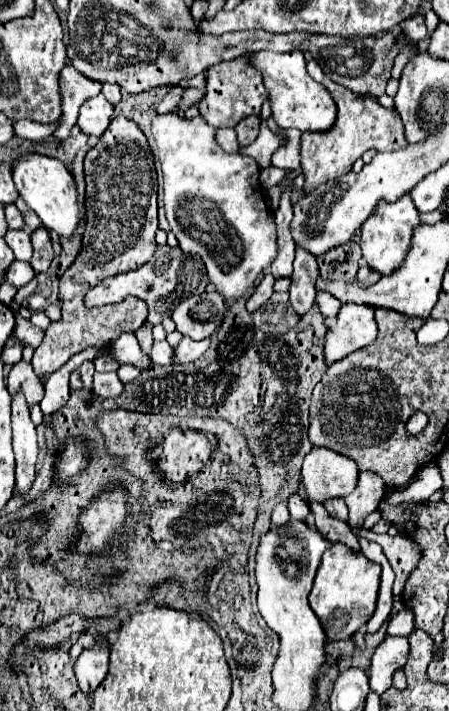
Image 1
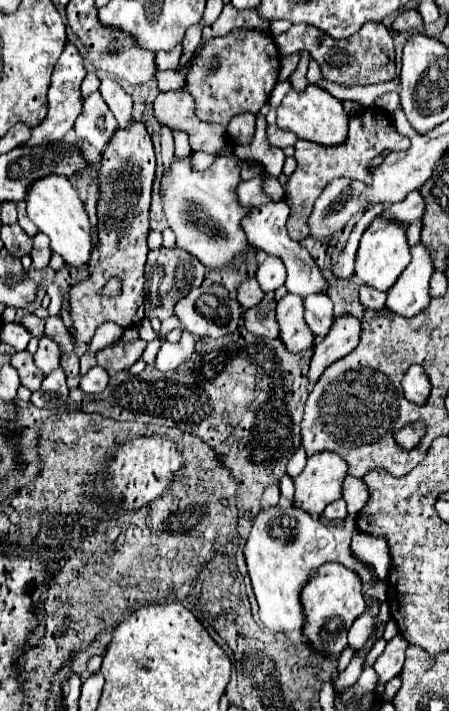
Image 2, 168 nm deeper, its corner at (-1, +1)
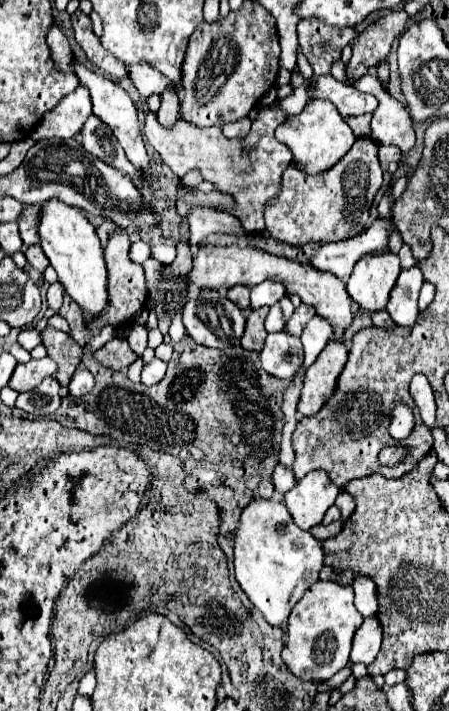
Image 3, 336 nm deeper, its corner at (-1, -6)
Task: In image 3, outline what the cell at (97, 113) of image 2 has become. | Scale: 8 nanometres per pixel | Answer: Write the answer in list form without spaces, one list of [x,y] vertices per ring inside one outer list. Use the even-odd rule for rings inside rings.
[[[90,115],[90,119],[82,127],[82,147],[100,161],[104,161],[106,165],[112,165],[124,171],[130,179],[136,179],[136,169],[126,159],[124,149],[120,147],[112,129],[106,123],[98,121],[94,115]]]

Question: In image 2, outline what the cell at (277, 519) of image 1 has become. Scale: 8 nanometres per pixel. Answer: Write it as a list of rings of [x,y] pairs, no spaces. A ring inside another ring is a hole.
[[[268,486],[262,496],[262,508],[274,508],[280,502],[280,490],[278,486]]]

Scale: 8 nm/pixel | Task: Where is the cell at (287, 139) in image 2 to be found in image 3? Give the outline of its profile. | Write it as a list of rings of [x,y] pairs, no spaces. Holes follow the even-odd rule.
[[[290,85],[278,87],[276,101],[270,107],[262,107],[258,111],[258,117],[254,119],[254,125],[250,133],[244,139],[226,139],[220,127],[196,127],[186,123],[182,125],[182,119],[172,129],[164,129],[154,113],[146,115],[146,127],[144,135],[146,141],[162,155],[164,163],[178,175],[184,177],[188,171],[198,169],[202,179],[212,183],[216,191],[232,195],[234,207],[228,211],[234,215],[244,231],[248,233],[264,233],[264,207],[274,193],[280,189],[280,179],[286,167],[292,163],[290,149],[276,141],[274,129],[288,119],[288,115],[278,107],[278,101],[292,93]]]

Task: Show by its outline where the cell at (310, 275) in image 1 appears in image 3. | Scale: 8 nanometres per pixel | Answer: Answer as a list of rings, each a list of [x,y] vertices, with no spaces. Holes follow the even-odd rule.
[[[286,331],[270,333],[260,351],[262,369],[278,379],[290,379],[302,367],[302,343]]]

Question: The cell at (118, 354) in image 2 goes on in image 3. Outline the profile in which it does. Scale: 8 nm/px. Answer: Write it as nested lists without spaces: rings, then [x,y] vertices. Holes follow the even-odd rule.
[[[120,337],[108,341],[102,349],[98,349],[98,351],[94,353],[94,357],[96,357],[102,365],[112,367],[112,369],[118,369],[118,371],[124,371],[126,367],[130,367],[130,365],[138,359],[136,353],[130,349],[128,341],[126,341],[126,339],[120,339]]]

